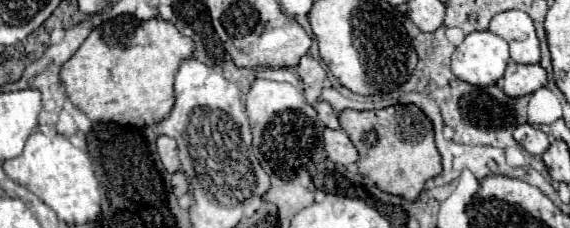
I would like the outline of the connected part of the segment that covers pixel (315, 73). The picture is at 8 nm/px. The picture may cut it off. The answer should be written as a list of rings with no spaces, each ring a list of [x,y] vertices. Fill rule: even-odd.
[[[303,55],[299,61],[299,77],[303,81],[303,89],[305,89],[305,99],[307,103],[315,103],[321,95],[321,89],[325,85],[327,79],[327,69],[323,67],[321,61],[313,59],[311,55]]]

